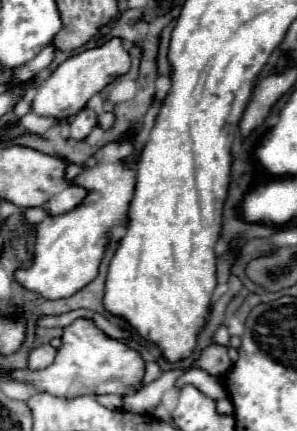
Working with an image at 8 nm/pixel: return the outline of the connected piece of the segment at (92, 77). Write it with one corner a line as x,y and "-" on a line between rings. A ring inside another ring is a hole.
113,37
107,43
103,43
101,47
85,49
85,51
69,57
67,61
63,61
49,75
49,79
45,83
41,83
41,87
37,89
37,93
33,97
31,109
39,115
45,115
45,117
67,119
67,117
75,115
77,111
81,111
93,95
101,93
111,81
125,75
129,69
131,69
129,51
125,49
125,45
119,37

